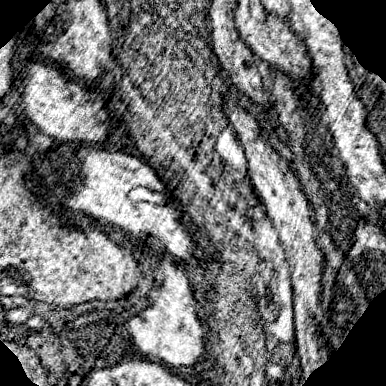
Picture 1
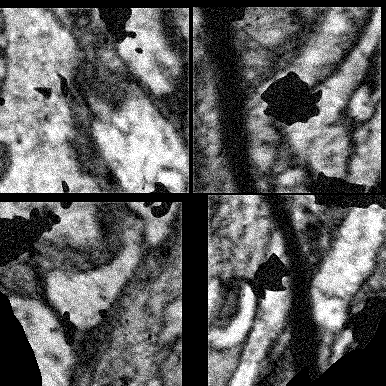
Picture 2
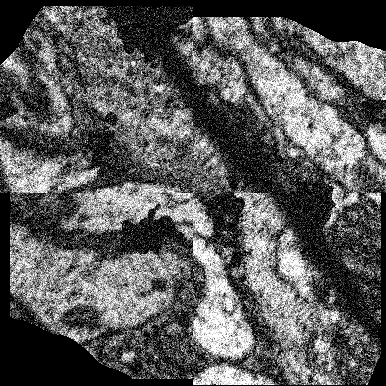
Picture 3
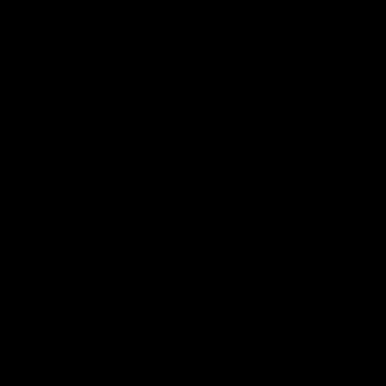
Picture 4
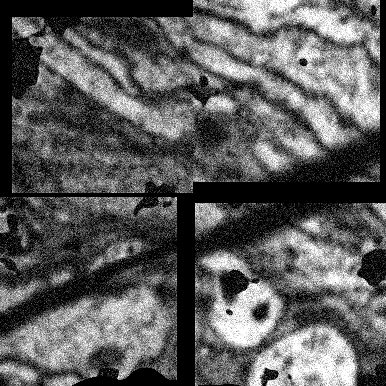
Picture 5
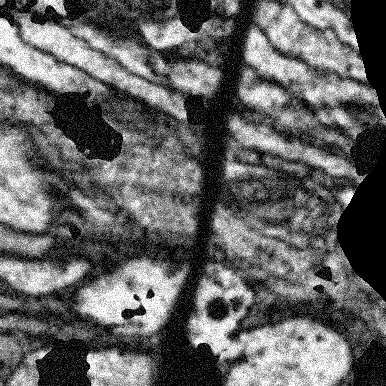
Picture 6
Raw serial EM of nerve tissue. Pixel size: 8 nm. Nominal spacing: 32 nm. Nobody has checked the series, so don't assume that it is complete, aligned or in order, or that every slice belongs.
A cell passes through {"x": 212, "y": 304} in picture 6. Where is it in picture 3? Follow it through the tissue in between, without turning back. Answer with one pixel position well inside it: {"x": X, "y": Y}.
{"x": 221, "y": 328}

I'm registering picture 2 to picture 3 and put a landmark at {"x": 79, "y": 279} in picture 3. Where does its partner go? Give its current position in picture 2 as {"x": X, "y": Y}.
{"x": 36, "y": 131}

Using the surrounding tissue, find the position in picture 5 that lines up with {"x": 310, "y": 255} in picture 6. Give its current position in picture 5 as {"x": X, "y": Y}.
{"x": 351, "y": 263}

